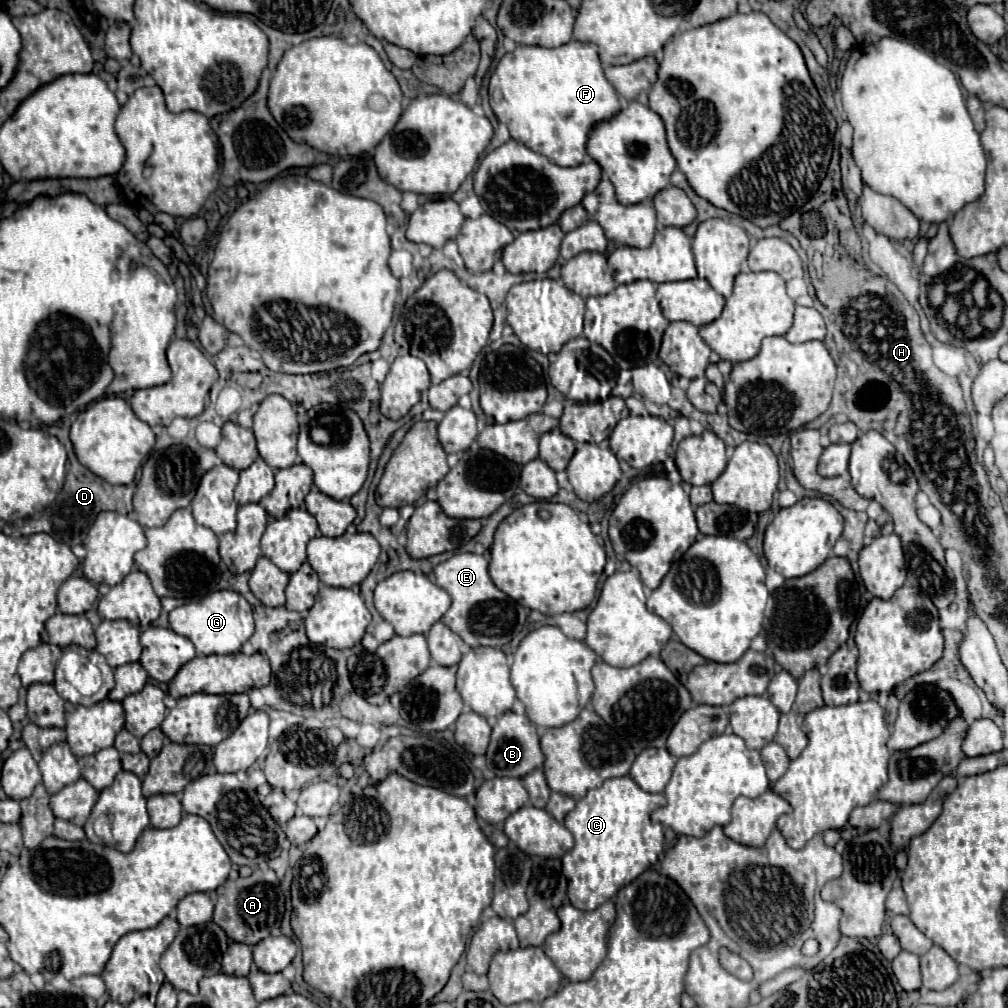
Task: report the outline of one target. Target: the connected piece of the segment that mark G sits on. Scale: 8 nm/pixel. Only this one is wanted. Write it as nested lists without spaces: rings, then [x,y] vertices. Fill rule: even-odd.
[[[218,590],[204,596],[198,602],[178,606],[170,612],[170,628],[188,636],[196,648],[198,656],[208,654],[232,654],[242,648],[242,644],[254,634],[254,616],[248,600],[234,590]]]

